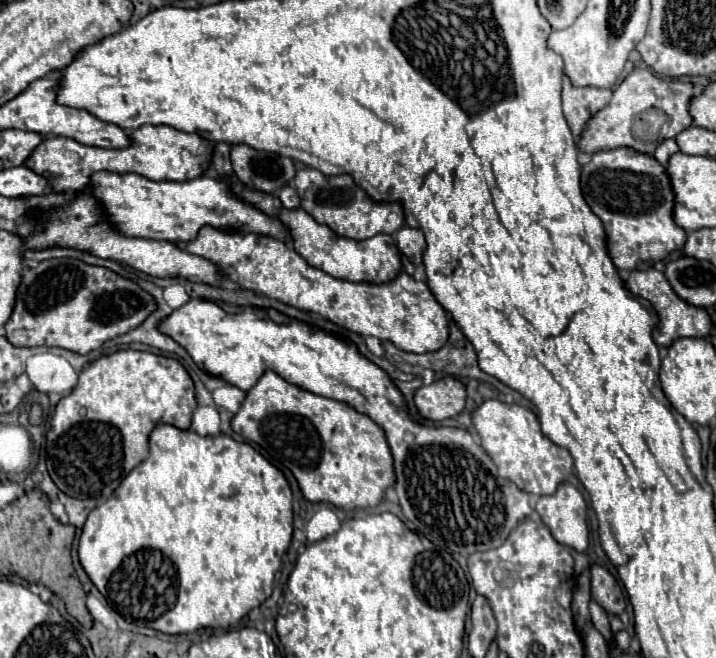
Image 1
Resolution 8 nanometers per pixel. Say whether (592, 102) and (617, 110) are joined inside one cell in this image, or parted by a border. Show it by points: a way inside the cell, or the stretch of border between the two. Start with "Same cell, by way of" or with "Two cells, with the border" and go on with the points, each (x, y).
Two cells, with the border (577, 144), (581, 141), (583, 132), (587, 129), (591, 118), (595, 117), (599, 110), (609, 105), (613, 95), (612, 89)

